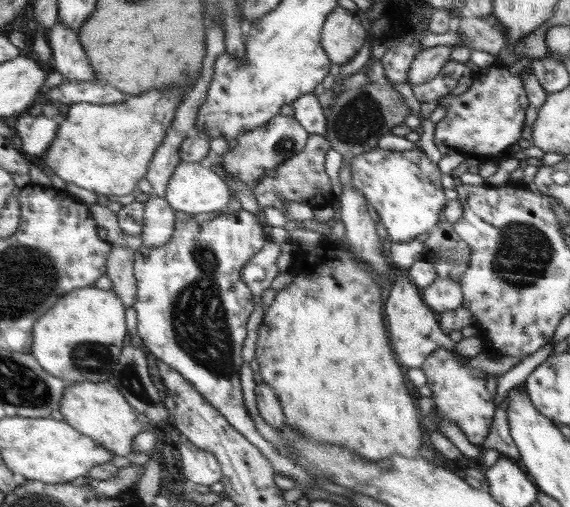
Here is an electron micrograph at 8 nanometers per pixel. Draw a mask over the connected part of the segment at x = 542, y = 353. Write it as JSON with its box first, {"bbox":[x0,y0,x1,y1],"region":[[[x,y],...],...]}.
{"bbox":[496,342,554,406],"region":[[[549,342],[548,346],[540,348],[531,356],[528,356],[528,358],[524,358],[524,360],[518,362],[512,369],[508,369],[508,372],[504,375],[497,378],[496,406],[500,406],[500,402],[508,395],[510,390],[526,384],[526,378],[532,373],[532,370],[553,354],[552,350],[554,346],[554,342]]]}

